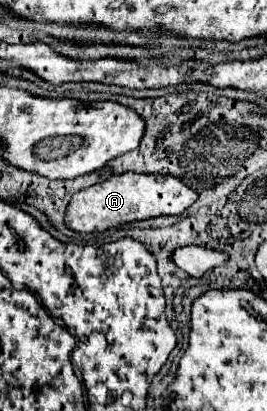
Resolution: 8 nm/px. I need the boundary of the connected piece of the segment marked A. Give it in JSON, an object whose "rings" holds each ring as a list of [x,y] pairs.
{"rings":[[[123,173],[109,177],[103,183],[97,183],[89,189],[75,193],[69,201],[65,221],[71,223],[73,231],[79,233],[93,233],[105,231],[123,223],[151,219],[159,215],[181,215],[199,199],[199,193],[185,185],[175,175],[141,175],[141,173]]]}

